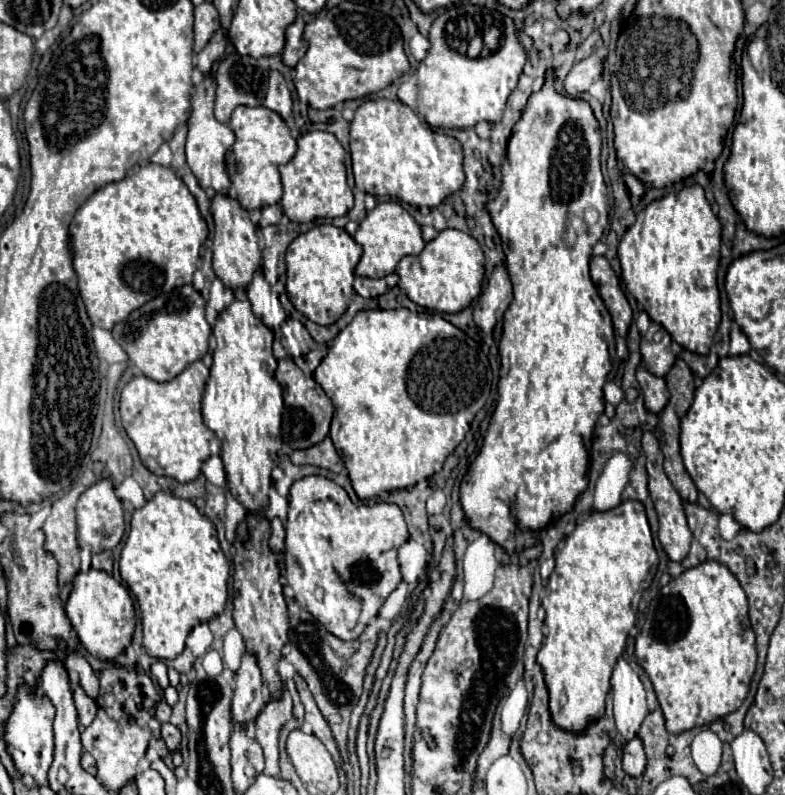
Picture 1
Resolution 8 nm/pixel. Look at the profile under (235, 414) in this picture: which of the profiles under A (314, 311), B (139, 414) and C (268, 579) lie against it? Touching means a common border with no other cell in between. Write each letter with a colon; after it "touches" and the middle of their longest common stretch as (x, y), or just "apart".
A: apart
B: touches (202, 416)
C: touches (255, 515)

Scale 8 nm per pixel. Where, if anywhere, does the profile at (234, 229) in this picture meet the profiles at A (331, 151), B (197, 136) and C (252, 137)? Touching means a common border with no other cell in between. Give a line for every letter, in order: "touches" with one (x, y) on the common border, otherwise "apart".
A: apart
B: touches (221, 194)
C: touches (240, 204)

